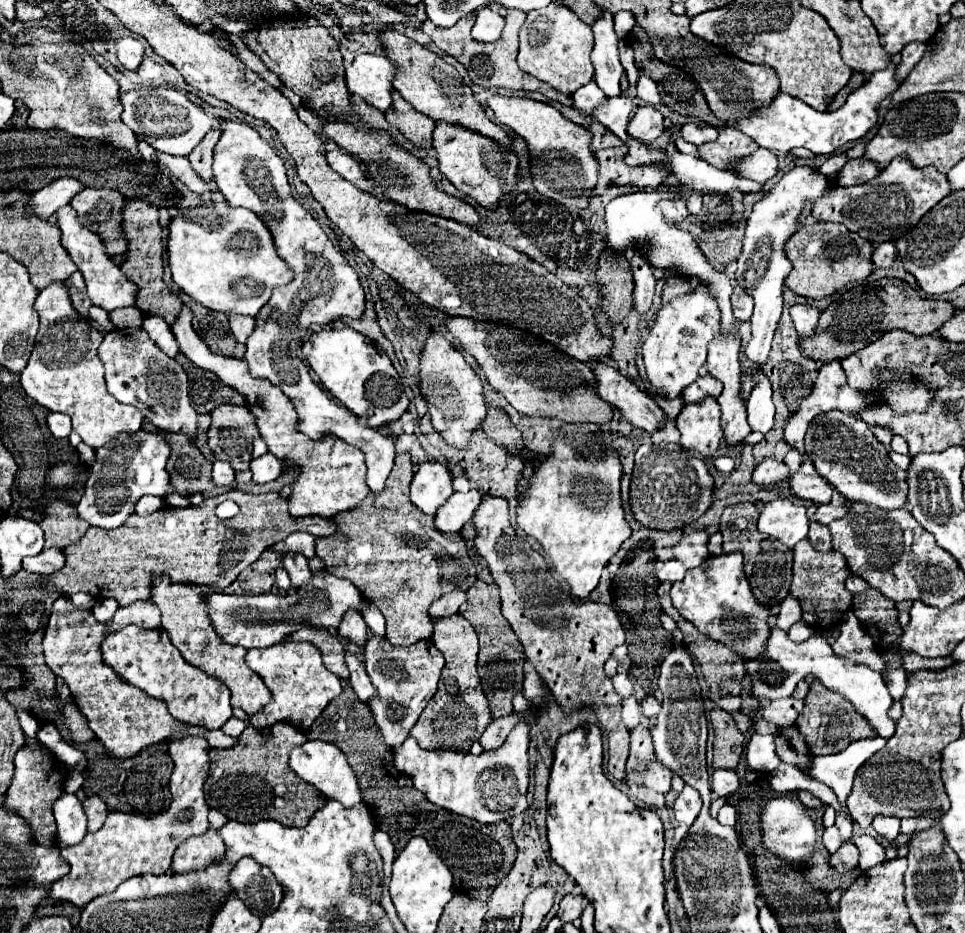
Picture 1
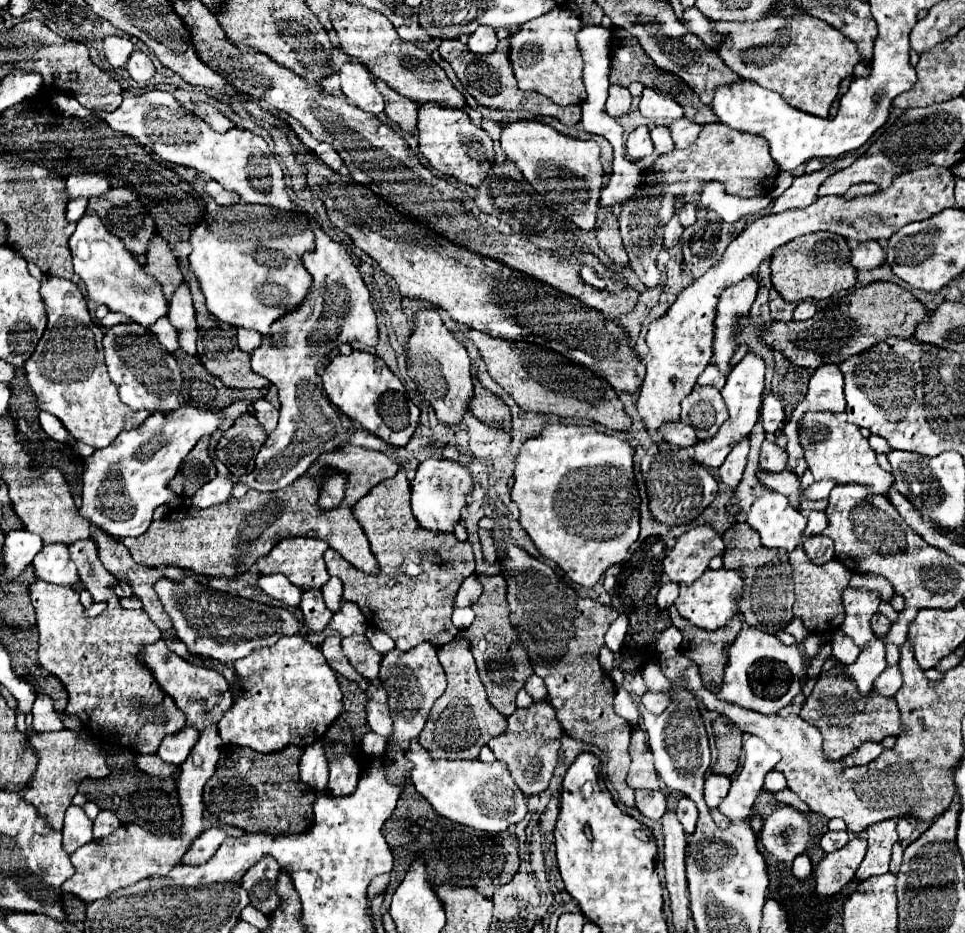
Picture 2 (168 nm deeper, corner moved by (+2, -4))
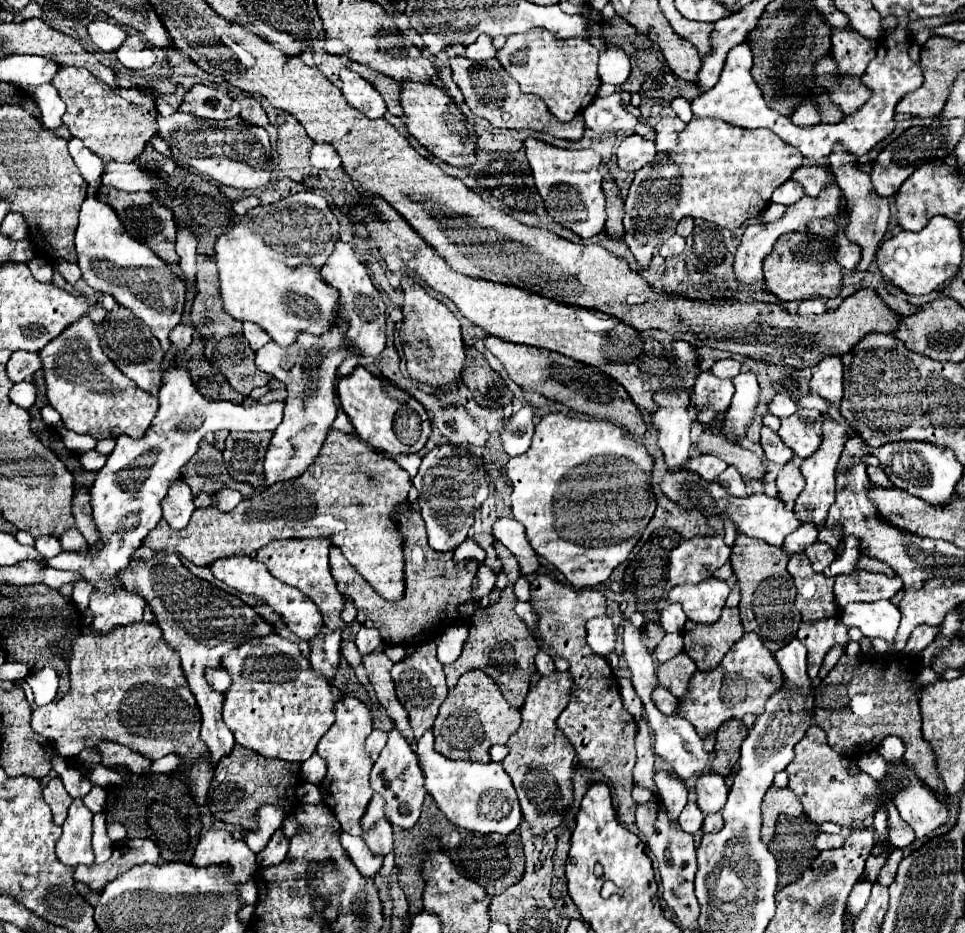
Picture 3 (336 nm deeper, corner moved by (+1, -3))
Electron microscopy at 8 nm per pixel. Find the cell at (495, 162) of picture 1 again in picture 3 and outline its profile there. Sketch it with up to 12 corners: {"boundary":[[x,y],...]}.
{"boundary":[[402,84],[406,130],[436,158],[468,168],[476,130],[434,84]]}

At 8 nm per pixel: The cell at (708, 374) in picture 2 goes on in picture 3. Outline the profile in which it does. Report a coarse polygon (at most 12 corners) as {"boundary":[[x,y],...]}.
{"boundary":[[718,360],[710,372],[718,378],[734,378],[740,362]]}

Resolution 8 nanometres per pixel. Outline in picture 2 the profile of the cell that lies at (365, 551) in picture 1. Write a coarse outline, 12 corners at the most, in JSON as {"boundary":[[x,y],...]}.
{"boundary":[[401,467],[353,507],[379,557],[325,553],[343,599],[401,651],[459,633],[471,545],[421,529]]}

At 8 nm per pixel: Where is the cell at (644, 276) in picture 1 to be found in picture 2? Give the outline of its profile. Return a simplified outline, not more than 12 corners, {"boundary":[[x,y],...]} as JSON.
{"boundary":[[703,125],[659,155],[623,205],[629,265],[647,287],[663,229],[707,181],[769,195],[779,167],[763,137]]}

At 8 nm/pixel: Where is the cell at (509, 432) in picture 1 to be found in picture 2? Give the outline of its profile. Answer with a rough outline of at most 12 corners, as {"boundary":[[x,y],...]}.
{"boundary":[[473,379],[469,409],[489,427],[509,429],[511,411]]}

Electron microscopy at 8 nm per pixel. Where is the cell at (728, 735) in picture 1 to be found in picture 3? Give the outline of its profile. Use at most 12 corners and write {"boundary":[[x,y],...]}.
{"boundary":[[728,720],[716,732],[712,772],[730,776],[748,730]]}

